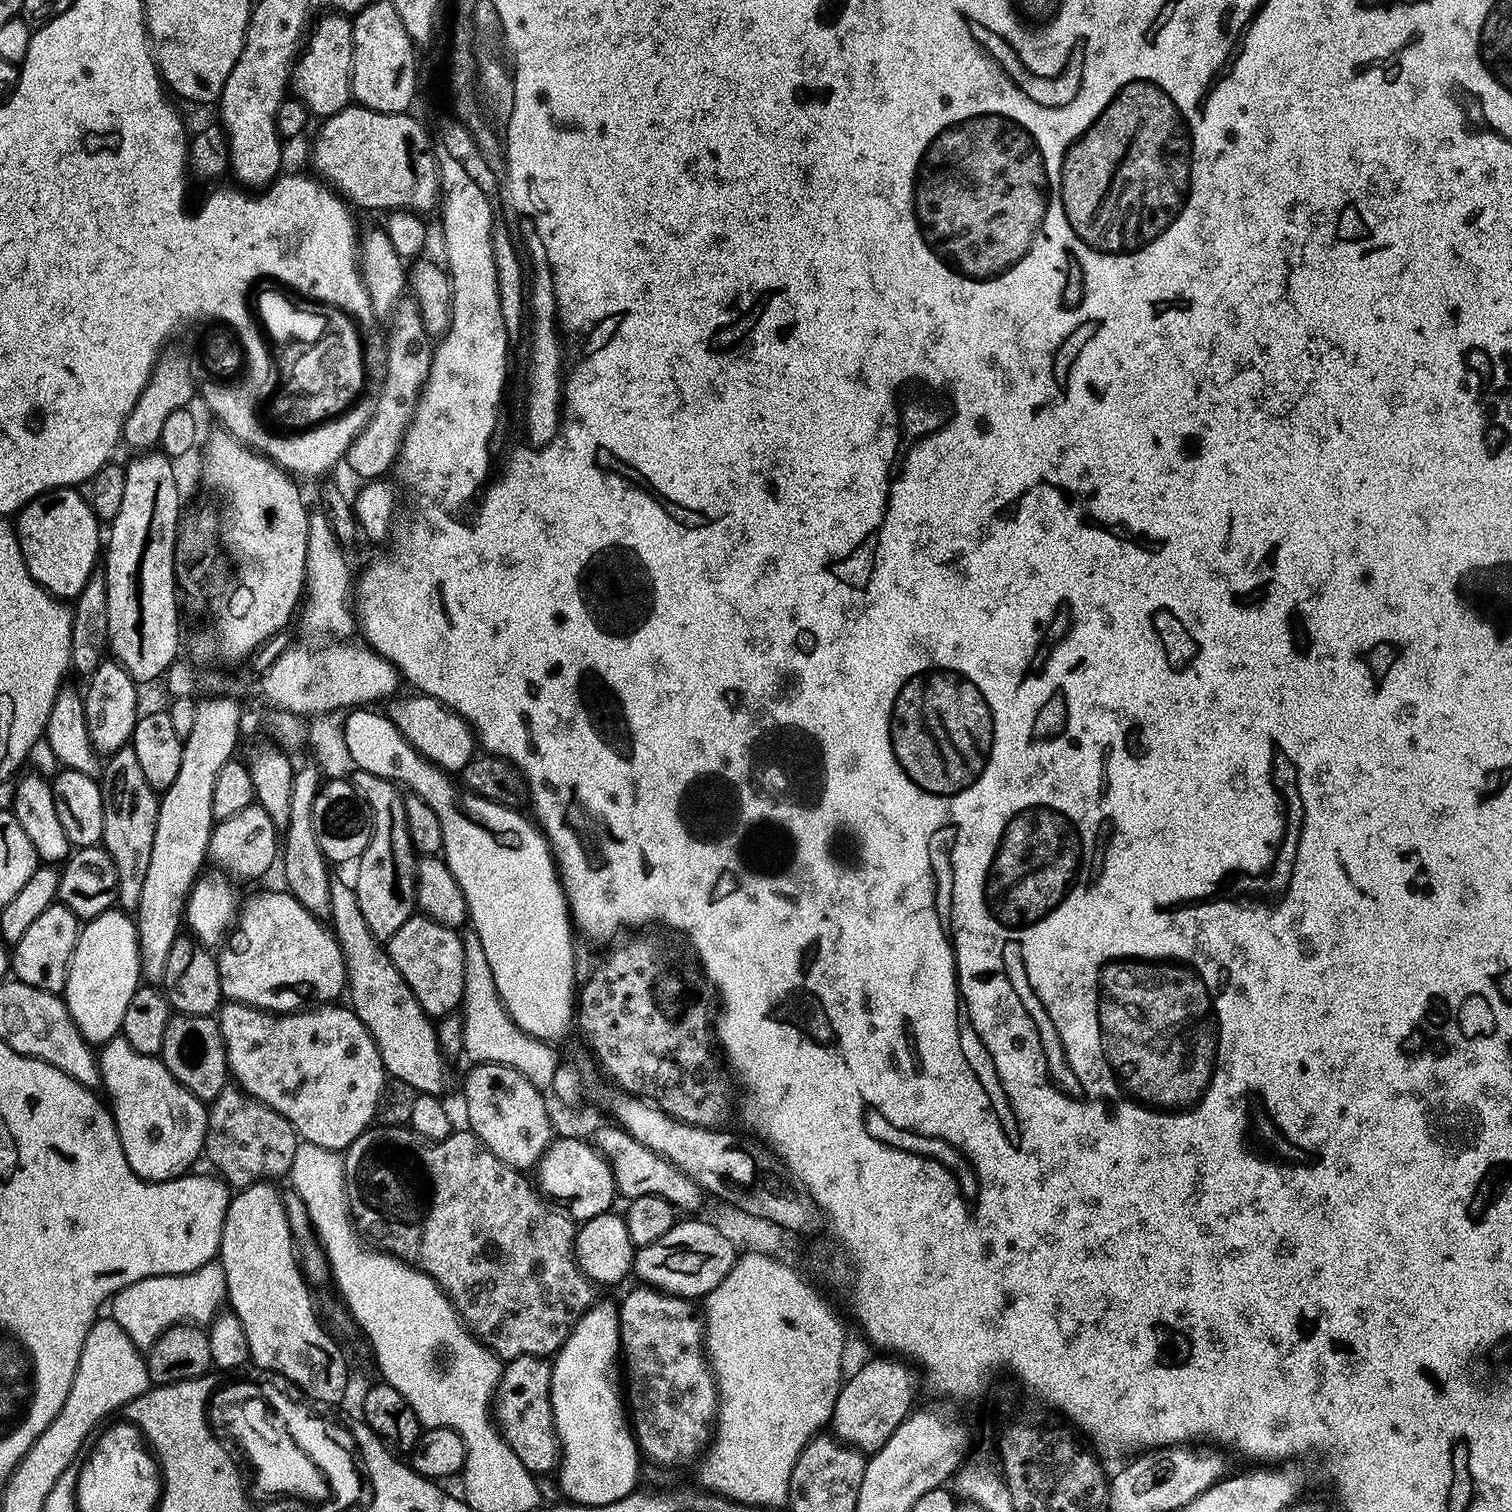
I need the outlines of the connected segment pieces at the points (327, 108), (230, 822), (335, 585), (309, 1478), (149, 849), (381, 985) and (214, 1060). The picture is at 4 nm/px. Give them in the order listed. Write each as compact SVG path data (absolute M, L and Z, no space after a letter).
M328 14L316 28L308 49L299 53L290 77L295 99L301 100L313 117L327 118L352 100L352 20L344 14Z
M254 802L246 806L246 810L234 814L234 818L219 821L210 834L207 859L211 863L213 860L219 871L237 881L252 880L270 871L272 863L278 860L278 829L270 814L266 814L261 804Z
M320 510L308 517L308 553L306 554L306 599L302 604L304 624L312 632L321 632L324 638L348 638L358 628L354 604L350 597L354 592L353 577L348 577L349 557L335 537L330 522Z
M232 1384L222 1388L223 1386L210 1401L210 1414L213 1423L219 1426L220 1423L228 1421L231 1434L238 1440L254 1468L254 1488L258 1493L264 1495L261 1497L284 1498L291 1496L298 1500L314 1500L316 1502L325 1497L328 1498L330 1491L324 1475L285 1430L279 1433L280 1441L268 1440L241 1416L238 1407L231 1407L232 1402L256 1398L257 1387L250 1384Z
M130 746L122 747L107 757L98 783L104 807L102 846L118 870L116 899L119 907L132 914L142 898L142 885L146 882L150 854L154 851L154 830L160 809L158 792L150 786L150 782L146 782L146 774L142 774L142 765L138 763L138 754Z
M339 878L333 879L330 886L330 906L332 914L330 917L330 927L336 934L336 940L340 944L340 949L344 955L344 974L346 977L346 996L349 996L350 1007L370 1030L374 1042L380 1051L380 1057L384 1063L384 1071L389 1077L401 1080L404 1084L409 1084L420 1094L440 1094L444 1088L444 1063L446 1057L441 1051L440 1044L436 1040L436 1024L422 1010L418 998L414 998L414 990L402 978L398 966L388 957L387 947L375 936L366 926L366 918L362 918L362 906L358 906L355 887L343 884Z
M177 1013L168 1020L160 1059L173 1078L197 1099L211 1102L228 1084L228 1059L219 1021L212 1016L190 1016Z

